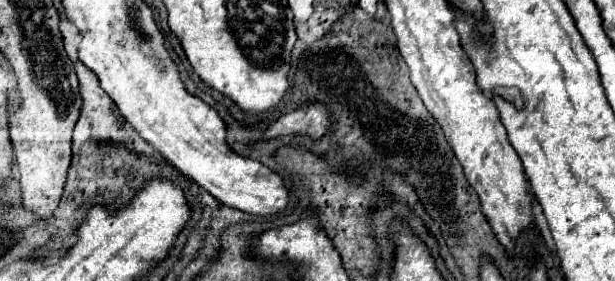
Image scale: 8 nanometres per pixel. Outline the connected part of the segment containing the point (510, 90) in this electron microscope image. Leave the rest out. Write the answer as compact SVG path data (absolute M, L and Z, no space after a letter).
M498 87L498 89L494 89L494 93L496 93L496 95L500 95L500 97L504 97L504 101L512 103L518 111L520 111L520 109L522 109L522 105L524 105L522 93L520 93L516 87Z

